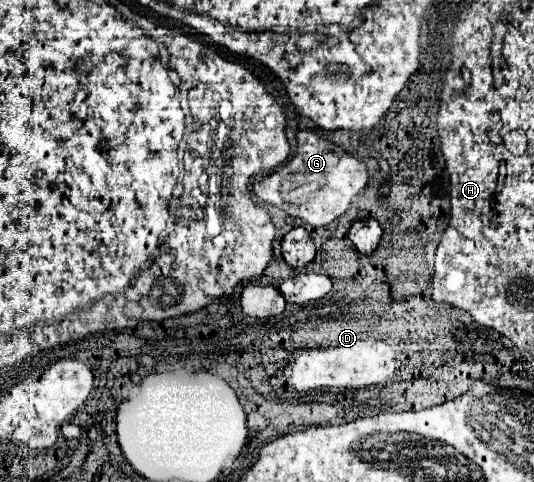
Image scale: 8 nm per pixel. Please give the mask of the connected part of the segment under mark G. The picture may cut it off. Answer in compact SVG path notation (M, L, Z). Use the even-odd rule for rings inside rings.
M304 130L296 136L296 140L296 154L280 170L266 176L262 182L256 182L254 192L260 200L270 202L286 210L290 216L302 218L304 222L320 228L334 222L348 210L352 198L366 188L370 172L364 162L358 162L356 154L346 152L344 148L316 136L314 132Z

